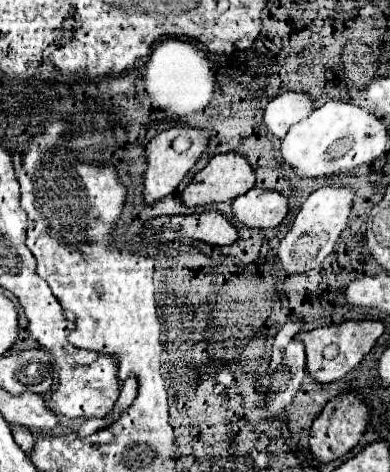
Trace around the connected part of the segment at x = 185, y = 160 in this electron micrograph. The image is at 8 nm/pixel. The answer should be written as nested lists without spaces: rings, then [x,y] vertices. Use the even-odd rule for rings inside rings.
[[[175,126],[169,128],[161,134],[157,134],[147,146],[145,146],[145,172],[143,172],[143,202],[145,206],[151,206],[153,202],[165,198],[167,194],[173,194],[175,188],[179,186],[179,182],[185,178],[185,174],[193,168],[193,164],[199,160],[201,152],[205,150],[209,140],[209,132],[207,130],[197,130],[197,128],[189,128],[189,126]],[[177,136],[189,136],[191,138],[191,146],[185,152],[175,152],[171,148],[171,142]]]

